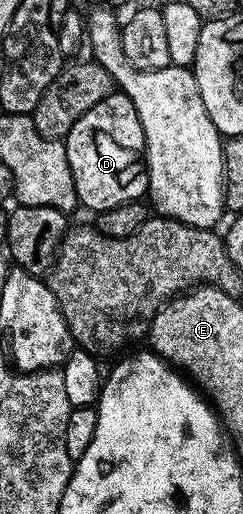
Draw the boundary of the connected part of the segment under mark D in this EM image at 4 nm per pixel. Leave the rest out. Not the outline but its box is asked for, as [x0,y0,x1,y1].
[63,90,149,214]

